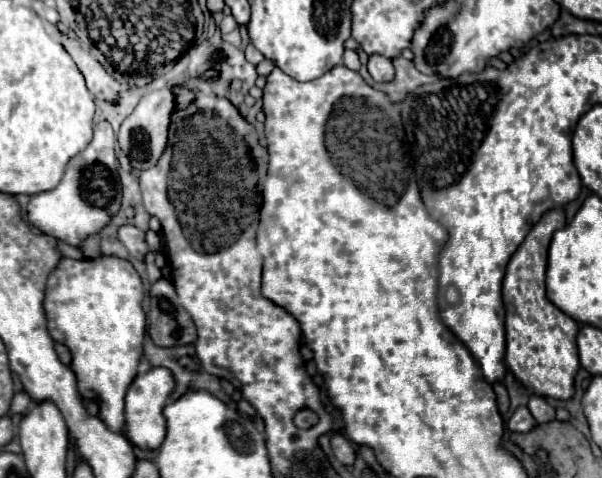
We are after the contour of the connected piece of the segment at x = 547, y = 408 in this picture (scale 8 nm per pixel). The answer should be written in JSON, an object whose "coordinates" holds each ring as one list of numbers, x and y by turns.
{"coordinates":[[531,395,527,407,529,407,529,411,531,411,531,415,535,417,537,423,545,423,545,421,553,421,555,419,555,409,543,397]]}

